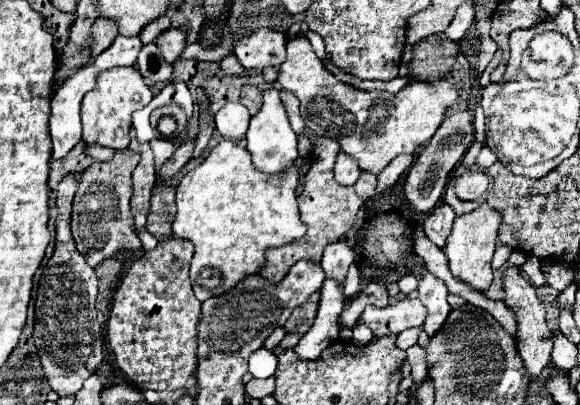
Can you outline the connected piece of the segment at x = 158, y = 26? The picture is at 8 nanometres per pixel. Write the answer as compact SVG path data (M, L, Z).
M161 16L161 18L153 20L151 24L147 24L147 26L143 28L141 34L139 34L139 38L141 38L143 44L149 44L149 42L155 42L155 38L157 38L161 32L169 30L169 28L171 28L171 20L169 20L167 16Z

